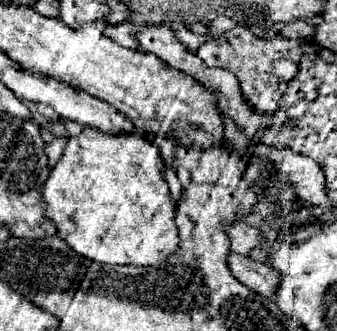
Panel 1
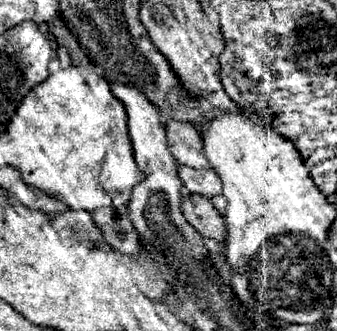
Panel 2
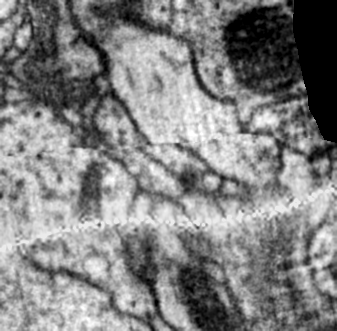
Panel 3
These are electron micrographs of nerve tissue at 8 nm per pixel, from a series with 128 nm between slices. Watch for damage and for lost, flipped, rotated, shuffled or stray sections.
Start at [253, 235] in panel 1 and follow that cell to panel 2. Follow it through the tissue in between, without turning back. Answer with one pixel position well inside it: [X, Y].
[208, 183]

